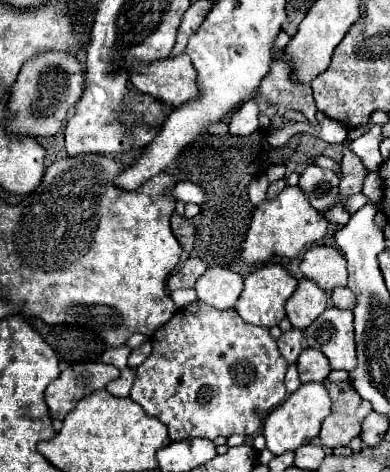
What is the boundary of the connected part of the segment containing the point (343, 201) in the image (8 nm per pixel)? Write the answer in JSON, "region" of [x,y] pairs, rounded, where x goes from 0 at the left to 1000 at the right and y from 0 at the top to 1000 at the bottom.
{"region":[[[913,409],[913,413],[892,413],[892,417],[877,417],[877,413],[867,413],[862,417],[862,426],[841,439],[841,443],[831,443],[831,447],[821,447],[821,456],[826,460],[836,460],[836,451],[846,447],[846,443],[856,443],[862,434],[882,434],[882,443],[903,456],[903,451],[913,451],[913,443],[923,443],[923,439],[933,439],[944,430],[944,422],[928,413],[928,409]]]}

